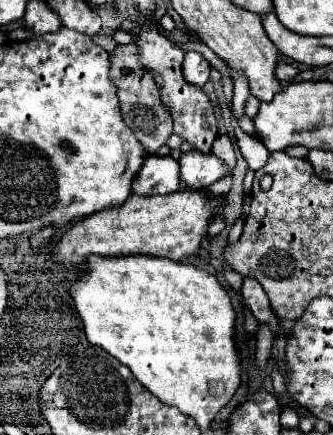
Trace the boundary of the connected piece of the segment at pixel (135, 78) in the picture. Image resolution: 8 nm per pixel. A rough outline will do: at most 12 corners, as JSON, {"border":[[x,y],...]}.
{"border":[[116,44],[110,80],[124,124],[148,154],[172,134],[140,48]]}

